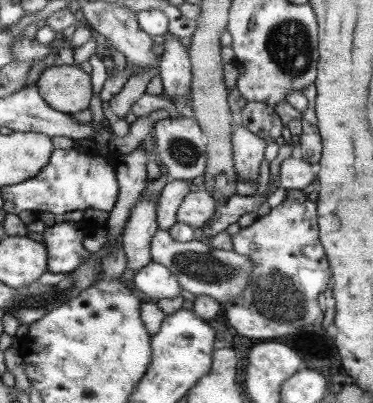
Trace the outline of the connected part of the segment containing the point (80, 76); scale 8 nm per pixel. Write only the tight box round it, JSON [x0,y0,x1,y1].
[37,65,92,112]

